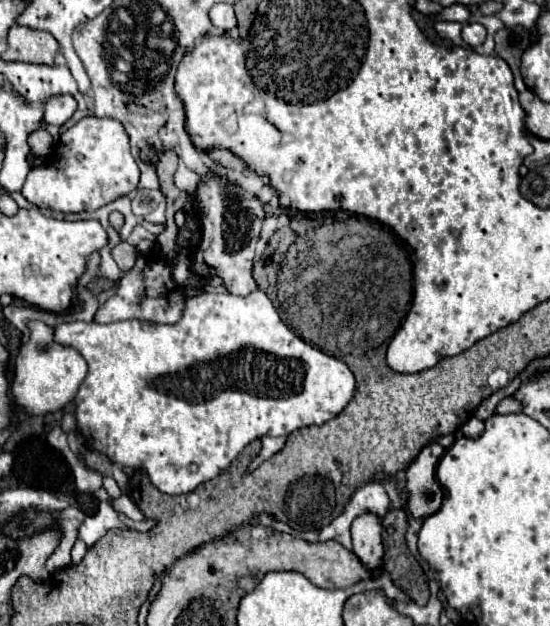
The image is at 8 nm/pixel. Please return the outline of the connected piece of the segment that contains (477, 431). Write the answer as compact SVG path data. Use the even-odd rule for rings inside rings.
M470 418L464 426L462 426L462 434L466 438L478 438L484 432L484 422L478 418Z

